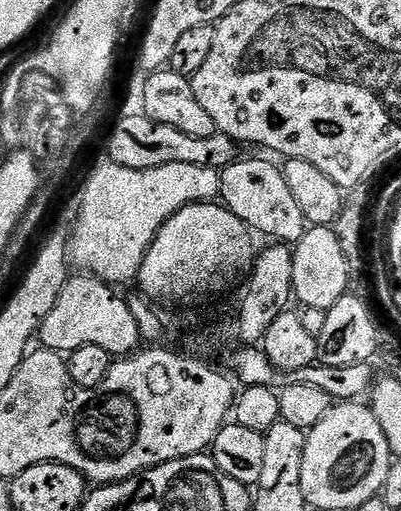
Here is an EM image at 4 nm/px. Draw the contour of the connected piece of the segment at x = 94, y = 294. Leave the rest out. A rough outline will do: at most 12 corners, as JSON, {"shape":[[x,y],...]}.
{"shape":[[70,276],[40,344],[117,359],[142,344],[128,300],[95,276]]}

